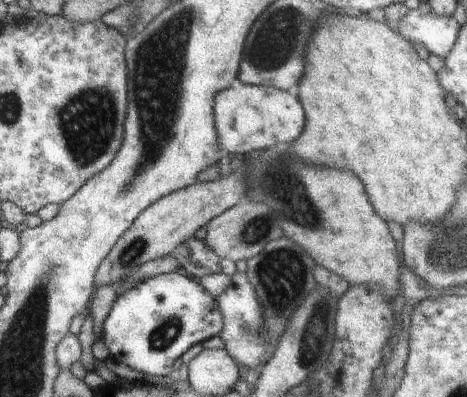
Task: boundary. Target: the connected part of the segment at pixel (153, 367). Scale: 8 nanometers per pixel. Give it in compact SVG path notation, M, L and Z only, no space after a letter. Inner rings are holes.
M175 271L146 278L138 282L138 286L126 290L122 296L117 296L103 326L102 339L111 358L146 375L167 379L174 374L174 362L192 346L220 336L224 328L224 320L217 300L204 290L199 280L189 278L182 271Z

